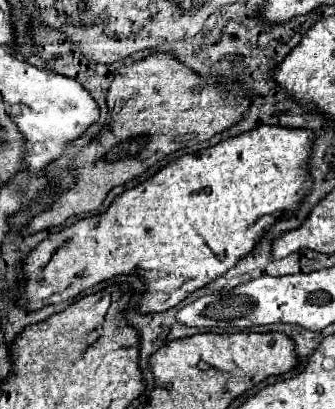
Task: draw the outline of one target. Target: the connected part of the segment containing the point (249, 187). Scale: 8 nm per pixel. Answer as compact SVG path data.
M260 125L250 133L242 133L242 137L230 137L214 147L170 161L144 183L118 195L106 213L80 219L46 237L36 249L32 249L24 263L26 285L18 295L22 307L32 311L52 303L62 303L114 275L134 273L146 283L146 293L138 303L138 311L168 311L250 255L262 241L266 229L278 223L280 211L300 209L306 193L310 193L310 145L314 145L310 129Z

